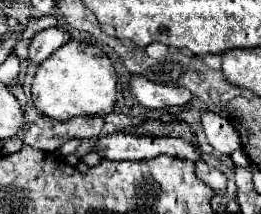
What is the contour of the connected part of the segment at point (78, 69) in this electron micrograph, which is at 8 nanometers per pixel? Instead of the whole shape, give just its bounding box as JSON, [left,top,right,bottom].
[32,40,116,120]

